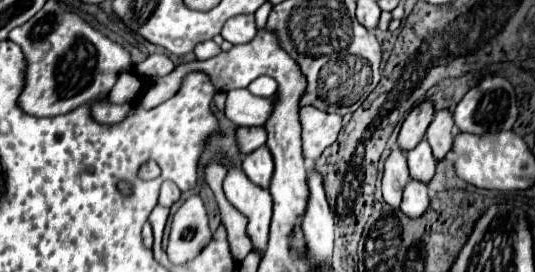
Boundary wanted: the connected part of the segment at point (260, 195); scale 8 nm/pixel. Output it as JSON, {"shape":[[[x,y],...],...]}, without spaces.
{"shape":[[[229,166],[223,180],[223,192],[227,200],[249,218],[247,234],[253,240],[253,248],[265,252],[265,240],[269,234],[271,220],[271,196],[267,190],[253,184],[241,170]]]}

